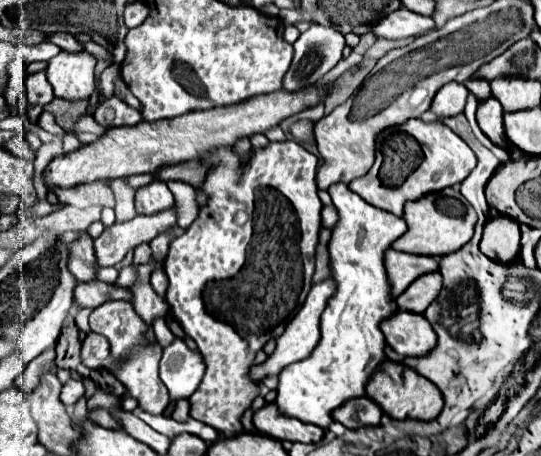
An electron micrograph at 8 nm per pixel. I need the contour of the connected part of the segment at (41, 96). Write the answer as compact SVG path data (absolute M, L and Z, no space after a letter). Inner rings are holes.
M46 70L24 76L24 88L30 104L48 104L54 100L54 92L46 80Z

